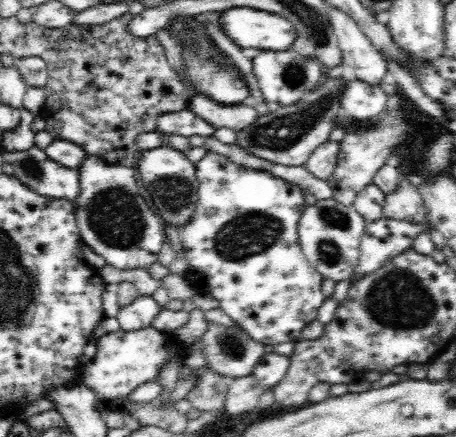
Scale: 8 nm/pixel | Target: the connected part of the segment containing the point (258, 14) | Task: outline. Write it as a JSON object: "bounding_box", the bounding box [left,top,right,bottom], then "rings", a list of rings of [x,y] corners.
{"bounding_box":[221,7,296,52],"rings":[[[232,7],[221,11],[221,31],[241,49],[252,52],[258,50],[288,50],[292,48],[296,38],[296,30],[291,22],[280,16],[262,9],[250,7]]]}

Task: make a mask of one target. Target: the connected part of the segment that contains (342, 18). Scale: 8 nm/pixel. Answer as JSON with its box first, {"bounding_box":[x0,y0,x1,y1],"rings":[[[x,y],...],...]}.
{"bounding_box":[327,7,388,85],"rings":[[[330,7],[327,17],[339,40],[343,65],[352,67],[358,80],[378,85],[388,69],[384,54],[370,42],[360,25],[344,11]]]}

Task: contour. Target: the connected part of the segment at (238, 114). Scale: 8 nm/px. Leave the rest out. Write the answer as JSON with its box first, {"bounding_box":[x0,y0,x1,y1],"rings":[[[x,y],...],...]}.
{"bounding_box":[186,95,258,131],"rings":[[[194,95],[188,100],[186,108],[192,110],[200,118],[204,118],[214,128],[230,128],[233,131],[246,128],[258,116],[256,108],[253,108],[252,105],[247,105],[245,102],[224,105],[212,101],[206,95]]]}

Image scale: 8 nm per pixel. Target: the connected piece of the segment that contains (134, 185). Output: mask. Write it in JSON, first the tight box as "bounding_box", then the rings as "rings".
{"bounding_box":[75,155,166,271],"rings":[[[87,155],[77,168],[80,183],[80,194],[75,203],[75,215],[81,238],[96,254],[105,259],[108,266],[116,270],[146,271],[148,266],[158,262],[162,242],[166,240],[164,226],[152,214],[146,200],[140,196],[137,169],[107,163],[102,157]]]}

